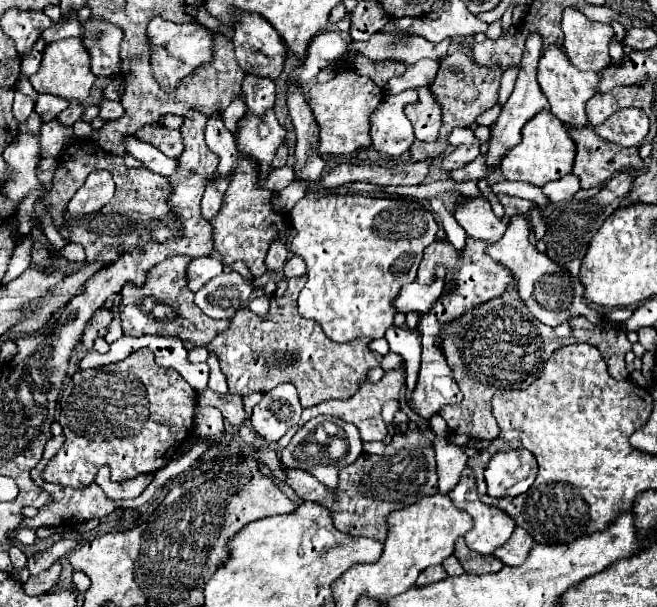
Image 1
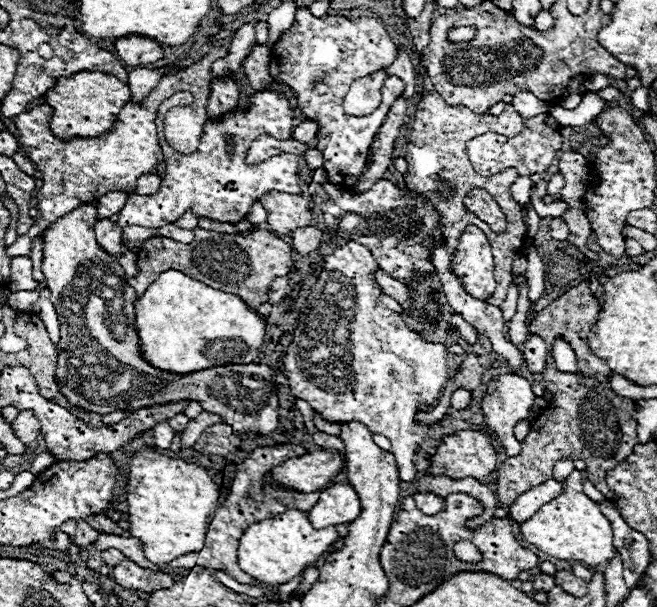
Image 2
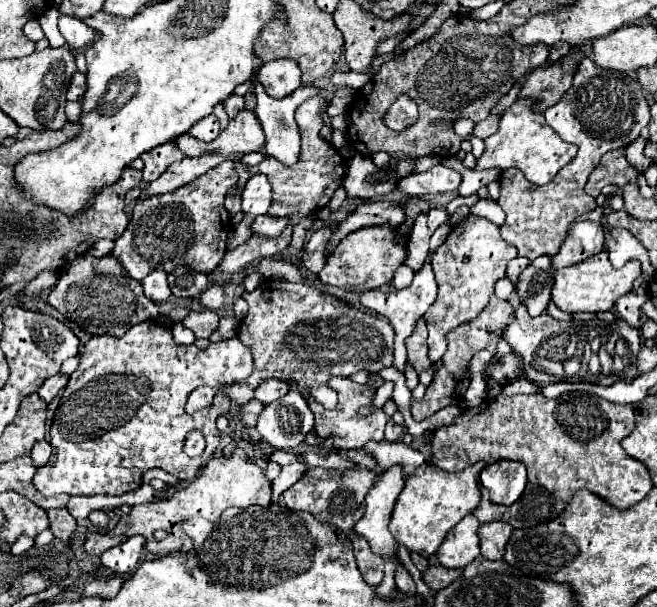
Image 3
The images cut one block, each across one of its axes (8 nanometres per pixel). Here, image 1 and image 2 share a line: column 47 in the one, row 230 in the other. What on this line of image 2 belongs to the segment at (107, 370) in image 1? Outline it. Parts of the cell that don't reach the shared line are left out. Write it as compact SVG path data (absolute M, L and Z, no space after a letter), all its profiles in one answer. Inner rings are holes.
M468 226L464 230L458 252L452 256L452 270L474 298L484 300L494 292L494 256L490 242L480 228Z

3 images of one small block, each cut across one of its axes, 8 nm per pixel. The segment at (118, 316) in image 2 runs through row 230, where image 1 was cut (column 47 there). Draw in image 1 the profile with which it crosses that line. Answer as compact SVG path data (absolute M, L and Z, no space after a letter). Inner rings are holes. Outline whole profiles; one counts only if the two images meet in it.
M66 38L54 44L48 44L36 74L30 76L30 84L38 94L52 94L64 98L68 102L82 102L94 84L96 76L90 72L90 58L86 56L86 48L82 48L80 38Z

